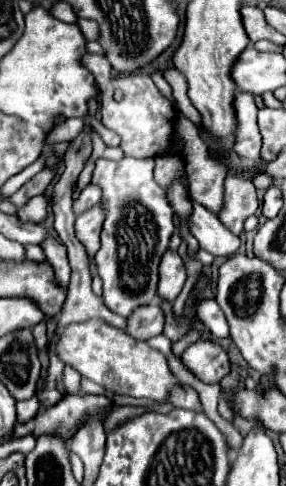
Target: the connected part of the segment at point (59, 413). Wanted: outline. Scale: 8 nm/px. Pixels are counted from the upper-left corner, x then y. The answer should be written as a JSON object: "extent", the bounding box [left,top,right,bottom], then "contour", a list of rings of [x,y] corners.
{"extent":[17,394,115,440],"contour":[[[65,394],[49,412],[37,412],[35,418],[21,424],[17,422],[17,438],[25,436],[25,432],[33,432],[33,436],[43,434],[59,434],[63,440],[71,438],[77,428],[81,428],[81,420],[93,412],[93,408],[113,408],[115,404],[107,396],[93,396],[93,394]]]}

